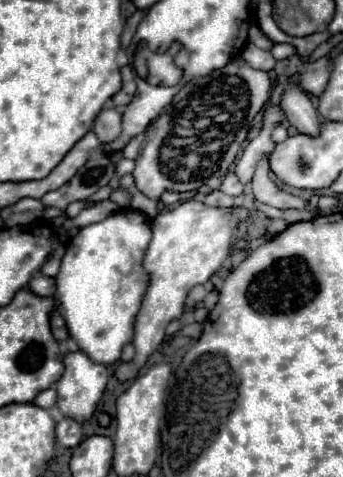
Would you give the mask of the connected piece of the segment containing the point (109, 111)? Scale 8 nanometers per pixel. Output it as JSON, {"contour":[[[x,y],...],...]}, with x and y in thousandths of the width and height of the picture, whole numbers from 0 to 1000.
{"contour":[[[306,226],[289,235],[289,243],[277,247],[271,260],[271,277],[289,289],[289,298],[324,298],[353,281],[353,239],[341,235],[341,226]]]}

